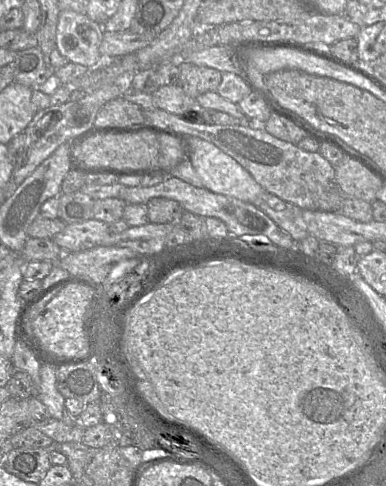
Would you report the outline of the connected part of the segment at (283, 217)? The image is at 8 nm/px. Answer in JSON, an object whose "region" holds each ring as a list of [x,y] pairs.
{"region":[[[266,191],[256,198],[253,205],[268,215],[295,242],[300,242],[310,235],[302,217],[303,209],[300,207]]]}

